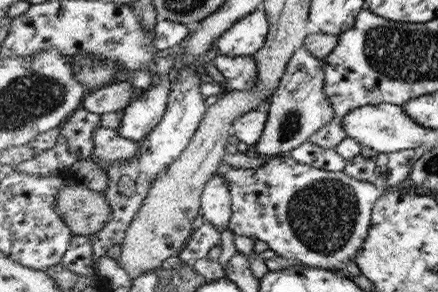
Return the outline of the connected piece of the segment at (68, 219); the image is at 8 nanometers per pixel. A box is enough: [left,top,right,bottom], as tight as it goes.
[58,183,114,236]

